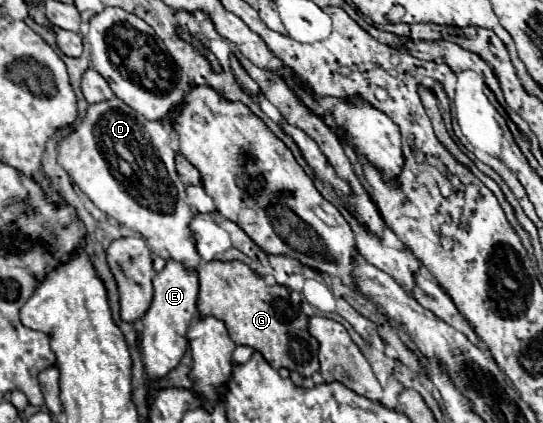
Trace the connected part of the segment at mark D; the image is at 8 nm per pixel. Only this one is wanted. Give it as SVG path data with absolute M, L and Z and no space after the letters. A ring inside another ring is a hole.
M120 98L90 104L82 122L56 144L58 164L94 206L138 232L156 256L196 270L202 258L190 230L194 212L186 202L186 186L176 174L174 158L170 128L160 120L142 118Z

